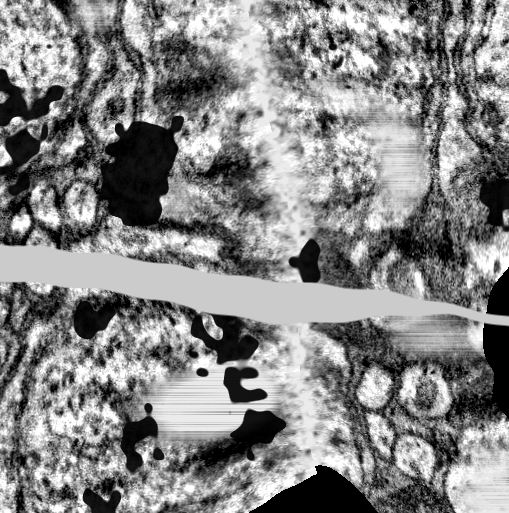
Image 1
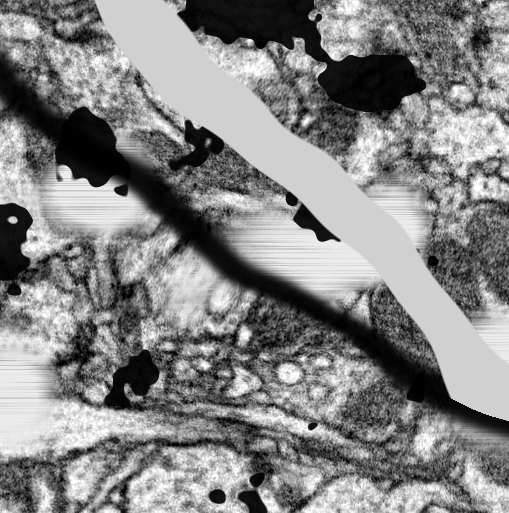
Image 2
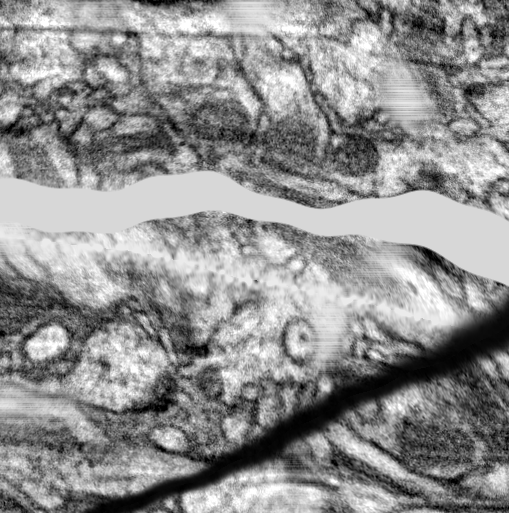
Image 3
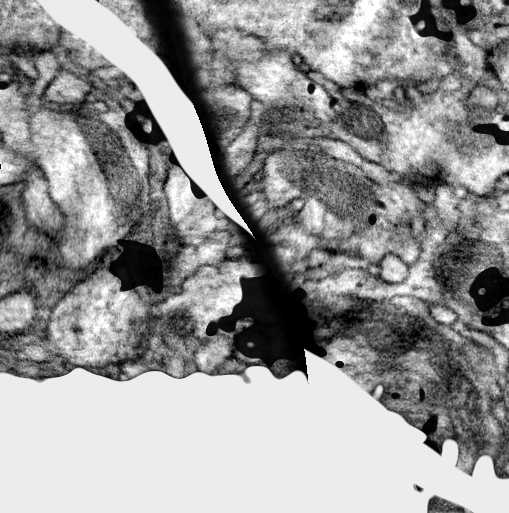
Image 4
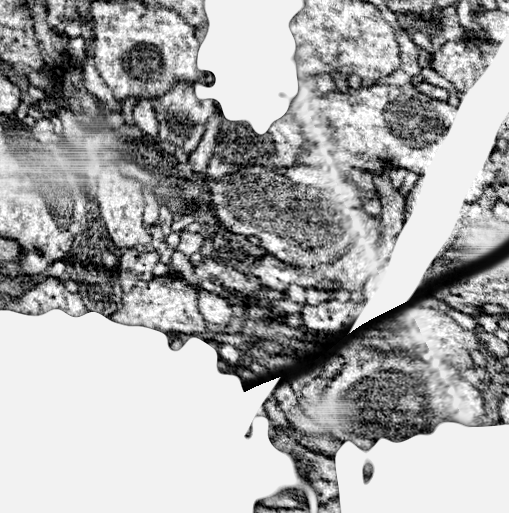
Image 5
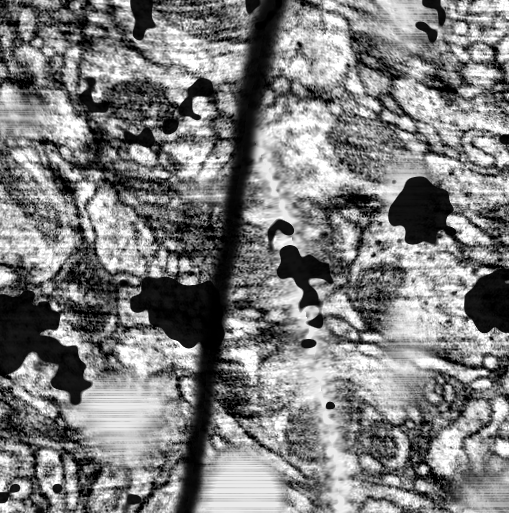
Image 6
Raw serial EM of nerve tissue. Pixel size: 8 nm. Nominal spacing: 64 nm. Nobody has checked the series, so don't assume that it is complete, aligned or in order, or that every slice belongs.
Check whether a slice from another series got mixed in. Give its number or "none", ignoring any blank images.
1

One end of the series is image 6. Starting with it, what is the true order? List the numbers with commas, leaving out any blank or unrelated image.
6, 5, 4, 3, 2

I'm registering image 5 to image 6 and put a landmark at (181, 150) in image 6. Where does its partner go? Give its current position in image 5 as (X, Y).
(184, 112)

